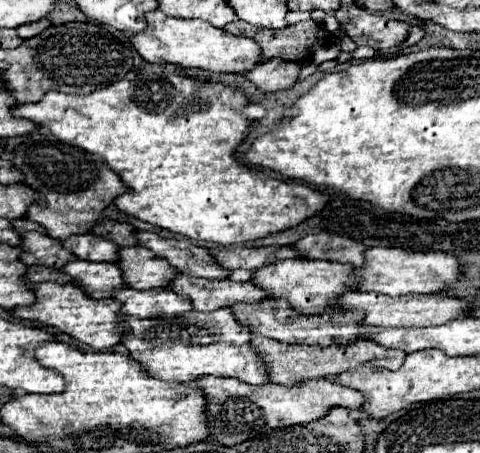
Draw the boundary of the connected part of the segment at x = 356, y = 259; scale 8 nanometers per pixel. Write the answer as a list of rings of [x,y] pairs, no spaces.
[[[327,232],[305,236],[299,242],[295,242],[293,248],[297,248],[301,258],[307,260],[329,260],[329,262],[351,264],[351,266],[363,264],[363,250],[365,250],[363,244],[347,236],[337,236]]]

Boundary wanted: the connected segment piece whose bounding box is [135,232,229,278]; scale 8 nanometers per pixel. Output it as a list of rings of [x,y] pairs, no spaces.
[[[135,232],[141,246],[149,248],[155,256],[163,258],[181,274],[193,274],[201,278],[227,278],[229,270],[215,264],[207,248],[199,248],[187,240],[169,240],[153,232]]]

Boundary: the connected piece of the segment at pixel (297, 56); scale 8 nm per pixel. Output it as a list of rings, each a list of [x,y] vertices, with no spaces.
[[[237,20],[237,22],[231,22],[229,26],[225,26],[223,30],[229,32],[229,34],[235,34],[235,36],[249,36],[249,38],[253,38],[261,46],[261,56],[263,58],[279,56],[279,58],[285,58],[287,62],[305,62],[309,58],[309,50],[311,50],[311,56],[313,56],[321,46],[331,46],[335,42],[335,36],[325,28],[325,24],[313,22],[313,20],[299,22],[299,24],[293,24],[293,26],[281,28],[281,30],[257,28],[253,24]]]

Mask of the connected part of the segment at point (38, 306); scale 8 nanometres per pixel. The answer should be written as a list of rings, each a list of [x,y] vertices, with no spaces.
[[[55,282],[33,284],[31,290],[35,294],[35,304],[15,308],[13,310],[15,318],[27,320],[27,322],[37,322],[37,324],[49,326],[49,328],[57,328],[57,330],[69,334],[71,338],[91,346],[93,350],[107,350],[121,342],[121,336],[119,336],[121,330],[117,328],[119,302],[115,302],[113,298],[93,300],[93,298],[85,296],[81,290],[77,290],[77,286],[73,286],[73,284],[61,286]]]

